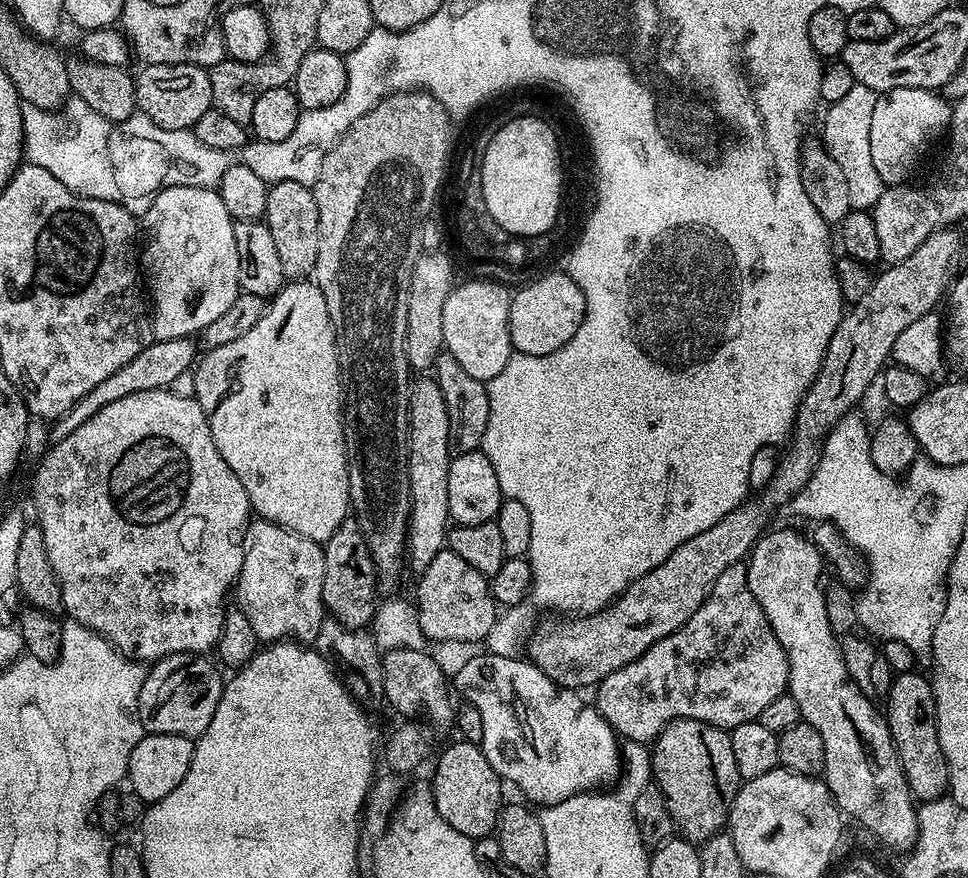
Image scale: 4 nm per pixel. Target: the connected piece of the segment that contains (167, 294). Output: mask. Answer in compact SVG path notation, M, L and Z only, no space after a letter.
M163 188L151 197L148 209L142 213L142 236L142 276L150 297L150 319L155 339L195 337L203 328L210 326L214 318L222 315L229 308L230 302L234 302L234 298L240 295L234 221L216 188Z

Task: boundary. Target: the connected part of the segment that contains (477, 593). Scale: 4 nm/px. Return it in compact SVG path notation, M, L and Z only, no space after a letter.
M442 551L419 573L420 585L416 588L414 603L418 610L418 622L422 626L425 641L437 640L440 644L476 644L487 641L490 630L498 619L498 605L492 597L492 585L489 577L483 576L470 562L458 558L458 554Z

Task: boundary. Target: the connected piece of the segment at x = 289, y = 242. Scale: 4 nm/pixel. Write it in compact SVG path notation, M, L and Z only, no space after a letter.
M278 182L268 189L266 210L263 219L268 225L274 246L278 249L278 258L282 261L282 270L289 281L303 280L311 277L316 271L318 258L318 202L314 202L311 187L302 182Z

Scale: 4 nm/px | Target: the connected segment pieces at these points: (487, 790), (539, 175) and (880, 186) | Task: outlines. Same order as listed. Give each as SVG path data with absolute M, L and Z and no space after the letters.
M463 738L457 741L457 744L450 745L437 758L430 787L434 806L438 806L438 814L442 814L442 818L450 822L450 826L454 826L458 834L466 834L475 842L483 836L493 835L496 831L502 807L502 799L500 800L502 781L494 766L490 766L480 745L471 744L469 740Z
M516 120L516 124L507 124L504 132L498 133L496 140L490 141L488 160L484 160L482 173L482 195L488 196L489 217L498 222L498 226L512 228L514 234L540 235L555 225L556 215L556 144L552 144L552 132L536 120Z
M856 83L842 99L827 105L828 129L822 135L830 158L838 162L842 175L846 177L846 187L850 189L850 202L853 209L870 210L882 198L886 185L882 178L878 178L878 169L870 155L870 118L874 115L874 102L877 92L870 90L870 86Z

